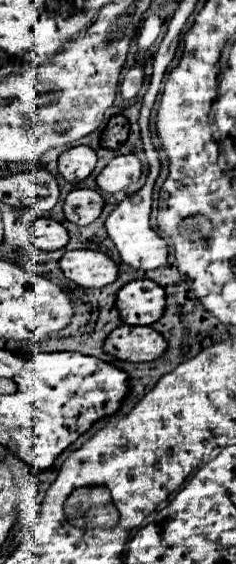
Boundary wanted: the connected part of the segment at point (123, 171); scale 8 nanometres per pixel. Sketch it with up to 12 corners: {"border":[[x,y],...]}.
{"border":[[134,154],[116,156],[98,174],[98,190],[120,192],[142,176]]}

